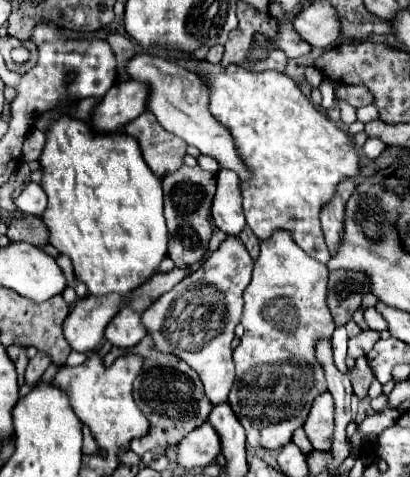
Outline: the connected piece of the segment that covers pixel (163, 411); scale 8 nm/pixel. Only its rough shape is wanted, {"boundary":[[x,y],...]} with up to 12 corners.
{"boundary":[[149,334],[135,402],[153,424],[137,456],[177,446],[211,412],[197,372]]}

